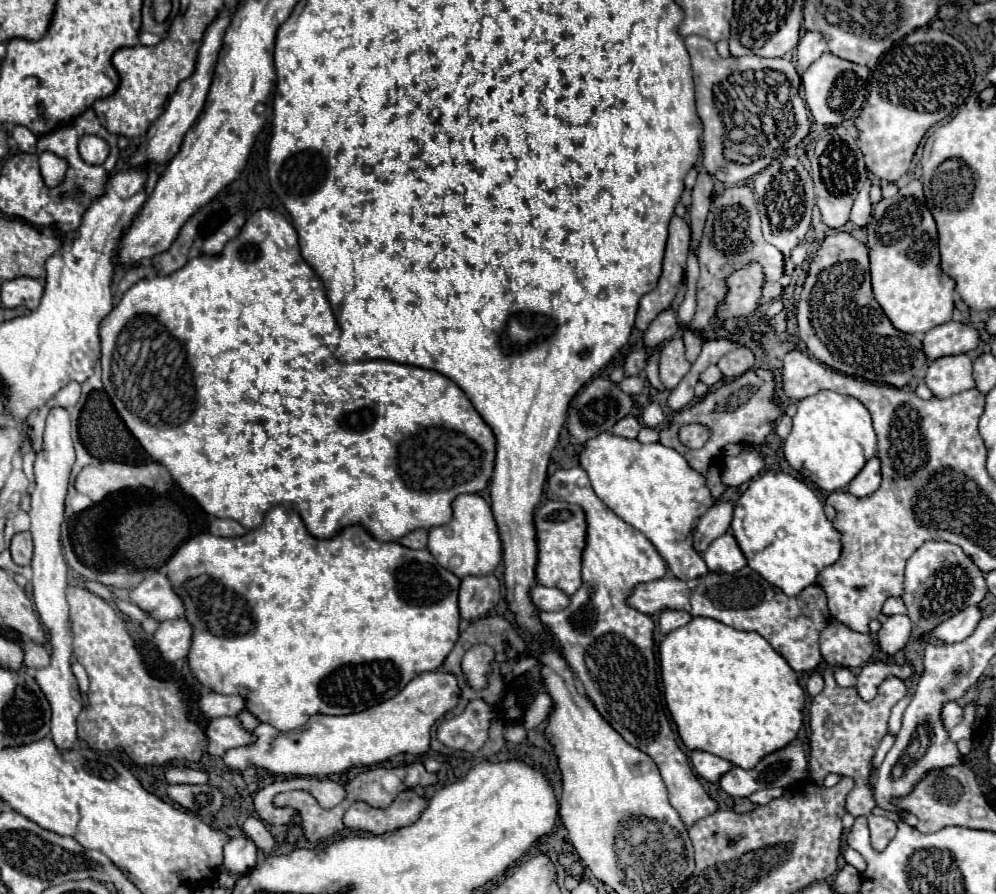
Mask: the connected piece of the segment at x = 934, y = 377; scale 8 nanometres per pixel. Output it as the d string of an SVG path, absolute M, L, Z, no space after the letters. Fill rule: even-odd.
M959 353L931 361L925 383L935 397L951 397L955 393L973 389L975 379L971 375L971 359L965 353Z

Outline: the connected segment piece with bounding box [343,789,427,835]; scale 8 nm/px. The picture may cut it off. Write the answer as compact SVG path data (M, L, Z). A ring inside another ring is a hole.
M409 789L405 793L399 793L397 799L385 809L375 809L367 803L353 803L345 813L343 823L349 829L361 829L373 835L381 835L405 825L413 825L421 817L425 807L427 801Z

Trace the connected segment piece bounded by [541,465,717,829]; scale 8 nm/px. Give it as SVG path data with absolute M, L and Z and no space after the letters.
M577 465L555 471L547 481L547 497L577 503L585 509L587 547L583 553L583 585L571 595L567 609L557 613L543 611L541 621L549 625L559 639L569 665L577 671L577 677L597 711L629 745L641 749L657 763L669 791L669 801L689 829L695 821L715 813L717 803L703 791L703 785L693 775L689 759L679 749L669 727L653 651L655 623L649 615L627 603L639 583L665 577L667 565L641 531L627 525L595 495L583 467Z

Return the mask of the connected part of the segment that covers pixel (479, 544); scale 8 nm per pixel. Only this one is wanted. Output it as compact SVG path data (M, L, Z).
M461 495L453 501L453 521L441 527L429 529L427 549L437 557L439 565L445 565L459 579L469 575L489 575L501 563L501 541L497 533L491 507L481 495Z

